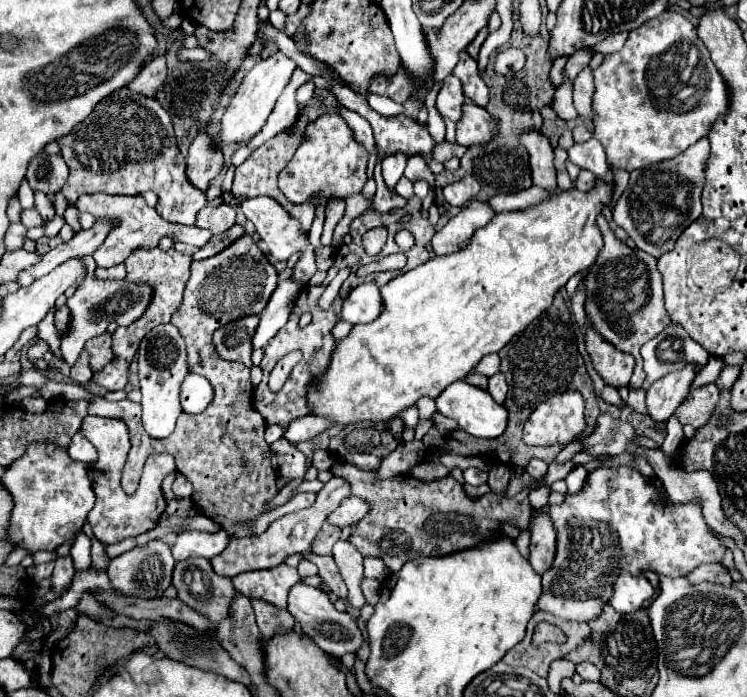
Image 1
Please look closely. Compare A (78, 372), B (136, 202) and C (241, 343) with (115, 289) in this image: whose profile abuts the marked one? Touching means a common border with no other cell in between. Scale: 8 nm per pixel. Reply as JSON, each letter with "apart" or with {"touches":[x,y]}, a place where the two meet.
{"A":{"touches":[78,358]},"B":{"touches":[94,260]},"C":"apart"}

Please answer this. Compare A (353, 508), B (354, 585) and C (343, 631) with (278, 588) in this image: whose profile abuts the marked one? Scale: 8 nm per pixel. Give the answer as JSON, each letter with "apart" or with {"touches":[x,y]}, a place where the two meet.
{"A":"apart","B":"apart","C":{"touches":[289,591]}}

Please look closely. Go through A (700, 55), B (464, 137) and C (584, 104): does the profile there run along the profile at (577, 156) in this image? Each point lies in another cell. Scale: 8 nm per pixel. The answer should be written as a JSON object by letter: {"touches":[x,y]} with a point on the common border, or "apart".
{"A":{"touches":[603,148]},"B":"apart","C":"apart"}

